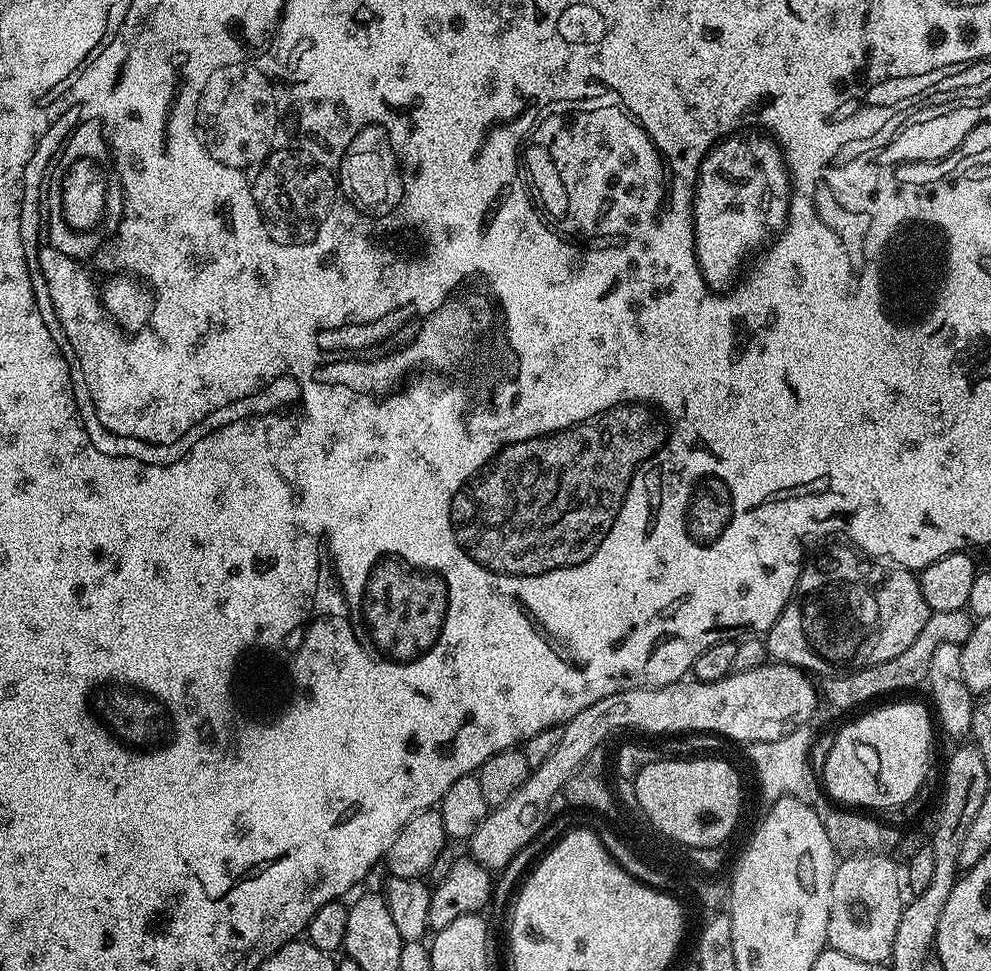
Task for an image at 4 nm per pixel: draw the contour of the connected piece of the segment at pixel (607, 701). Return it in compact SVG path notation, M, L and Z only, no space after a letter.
M767 662L754 669L741 672L731 671L718 682L702 682L695 678L685 678L676 684L667 684L661 688L622 690L618 694L610 694L610 698L601 698L598 702L594 702L594 706L586 706L586 710L574 712L572 719L563 725L562 742L558 742L554 754L550 754L550 758L546 758L542 766L531 769L526 782L522 782L522 786L518 786L518 790L514 790L514 794L510 794L506 802L491 809L488 817L478 826L478 830L474 830L474 834L470 837L471 859L489 870L506 867L543 830L544 823L547 822L552 812L552 802L563 793L572 772L578 770L594 746L604 744L607 737L611 736L612 732L618 730L621 725L636 724L637 730L645 734L651 734L651 732L684 732L680 734L717 732L718 735L725 736L728 740L741 740L741 745L744 746L758 742L774 742L790 734L790 730L805 727L809 723L808 719L815 714L818 688L817 685L816 688L812 685L812 680L813 677L802 668L795 668L790 664Z

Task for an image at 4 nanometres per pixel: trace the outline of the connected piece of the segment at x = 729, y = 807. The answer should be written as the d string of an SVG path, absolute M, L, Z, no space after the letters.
M656 758L653 759L650 766L646 766L646 770L638 773L634 783L643 818L656 820L656 825L659 828L666 829L666 832L672 836L680 836L684 842L689 844L705 844L707 848L723 845L723 840L735 830L736 823L740 820L740 780L738 777L732 776L732 768L724 760L660 760L660 758Z

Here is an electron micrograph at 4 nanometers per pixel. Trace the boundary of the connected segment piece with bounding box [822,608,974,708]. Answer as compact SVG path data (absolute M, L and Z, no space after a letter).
M965 609L942 610L929 615L926 626L922 626L918 638L902 650L902 654L890 658L886 662L878 662L874 666L866 666L857 672L849 672L825 679L822 684L822 696L836 708L856 708L867 700L876 700L879 696L888 696L891 692L904 692L907 688L916 688L925 683L930 670L930 658L934 658L934 650L944 646L946 642L964 645L970 638L974 620Z

